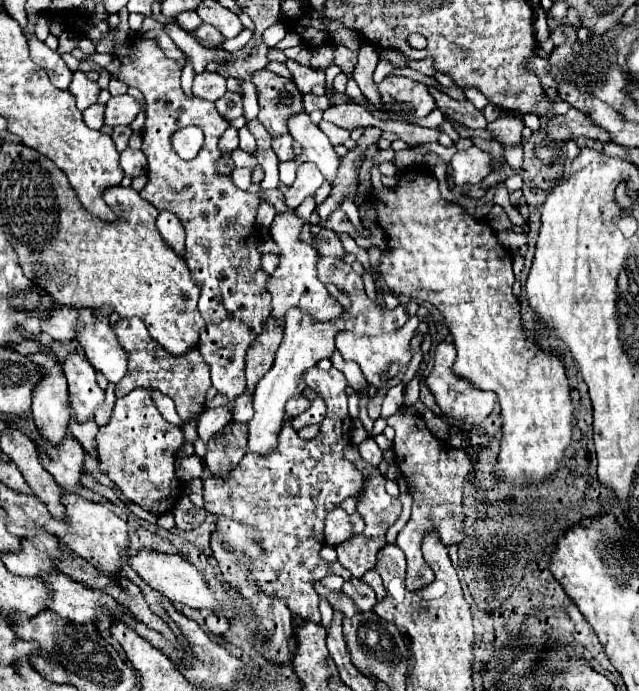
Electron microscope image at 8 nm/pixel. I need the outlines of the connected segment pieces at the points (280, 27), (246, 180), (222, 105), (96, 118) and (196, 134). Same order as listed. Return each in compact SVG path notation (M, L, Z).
M277 21L275 25L271 25L271 27L263 33L263 43L265 43L267 47L275 47L275 45L285 37L285 33L287 33L287 25L285 25L283 21Z
M233 169L231 171L231 179L233 179L233 183L235 185L239 185L239 189L247 189L249 185L251 185L251 171L249 169Z
M227 91L221 99L215 101L217 113L225 119L225 121L233 121L237 117L243 115L243 103L241 103L241 95L239 93L231 93Z
M91 105L89 109L85 109L83 111L83 121L85 121L85 125L87 127L91 127L91 129L99 129L101 127L101 117L103 117L103 105Z
M185 127L185 129L179 129L173 139L173 149L175 153L181 157L181 159L193 159L201 145L203 145L203 131L197 129L197 127Z

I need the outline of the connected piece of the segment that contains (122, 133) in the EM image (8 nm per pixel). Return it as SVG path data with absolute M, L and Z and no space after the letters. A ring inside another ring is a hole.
M119 125L119 127L115 127L115 131L113 131L111 137L113 137L113 143L115 143L117 151L121 153L121 151L127 149L127 143L129 143L129 137L131 137L131 127Z

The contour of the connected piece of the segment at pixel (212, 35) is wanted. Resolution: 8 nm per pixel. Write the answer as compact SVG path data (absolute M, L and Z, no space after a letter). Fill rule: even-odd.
M203 23L203 27L195 29L195 37L199 37L201 41L205 41L209 45L215 45L215 47L221 47L221 43L225 41L223 35L213 25L209 25L209 23Z

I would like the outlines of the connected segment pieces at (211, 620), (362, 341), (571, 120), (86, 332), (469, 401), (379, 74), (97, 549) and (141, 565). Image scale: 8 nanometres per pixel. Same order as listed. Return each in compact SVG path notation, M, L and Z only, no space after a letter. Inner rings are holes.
M211 615L211 617L207 617L207 627L209 627L209 631L211 633L215 633L215 635L223 635L227 629L229 629L229 619L227 617L217 617L217 615Z
M411 317L401 329L397 329L393 333L383 333L383 335L373 335L373 337L369 337L369 335L357 337L353 333L339 333L335 337L335 343L345 359L359 363L369 385L373 385L377 389L381 389L381 387L389 389L389 387L399 385L407 371L407 365L411 361L411 339L415 335L417 325L419 325L419 319Z
M569 109L567 115L555 115L547 121L545 125L545 133L549 135L549 139L553 141L567 141L569 137L593 137L593 139L601 139L601 141L609 141L611 135L601 129L599 125L595 125L591 121L591 117L579 113L577 109Z
M77 307L83 327L77 333L77 341L83 347L89 363L101 371L109 383L119 383L127 371L127 355L119 349L119 341L111 333L109 319L99 315L99 309Z
M439 343L437 351L435 351L435 365L433 371L427 375L427 387L431 389L431 393L435 395L437 405L441 407L443 415L449 419L457 419L457 421L465 421L467 425L479 425L495 407L497 395L493 391L483 391L477 389L473 383L469 383L467 379L459 377L453 373L453 361L455 361L455 347L451 343Z
M381 59L379 65L377 65L375 71L373 71L373 81L375 81L375 83L381 83L393 69L395 69L395 67L393 67L387 59Z
M63 493L61 503L65 505L67 519L53 521L49 531L55 533L77 557L87 559L97 569L109 575L121 575L121 561L125 559L127 551L127 525L115 513L111 513L105 505L97 505L73 493Z
M141 549L137 555L129 557L129 565L151 589L163 593L173 603L181 603L181 605L187 605L193 609L217 607L217 599L215 599L213 591L209 589L209 585L205 583L203 575L193 565L183 561L179 555L167 555L167 553L157 553L151 549Z

